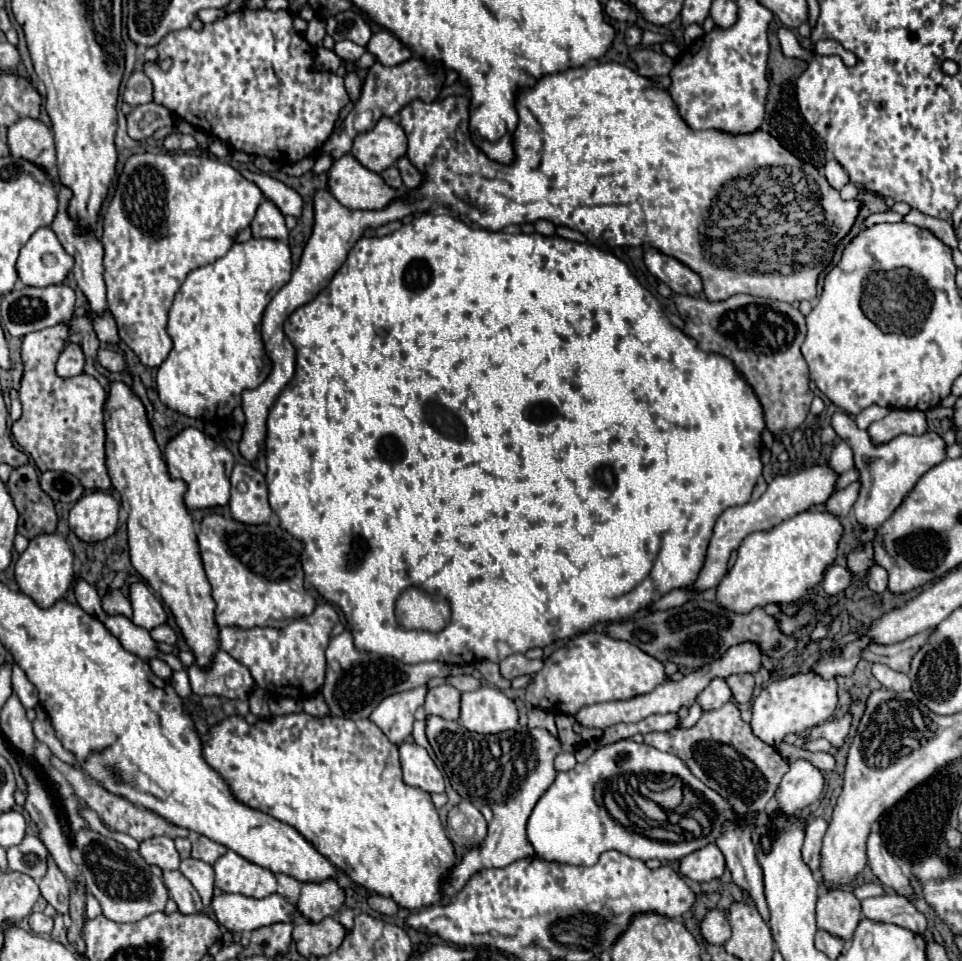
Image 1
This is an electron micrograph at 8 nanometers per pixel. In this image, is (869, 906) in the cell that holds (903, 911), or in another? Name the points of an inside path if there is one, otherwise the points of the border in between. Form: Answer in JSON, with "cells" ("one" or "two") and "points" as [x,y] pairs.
{"cells":"one","points":[[886,905]]}

